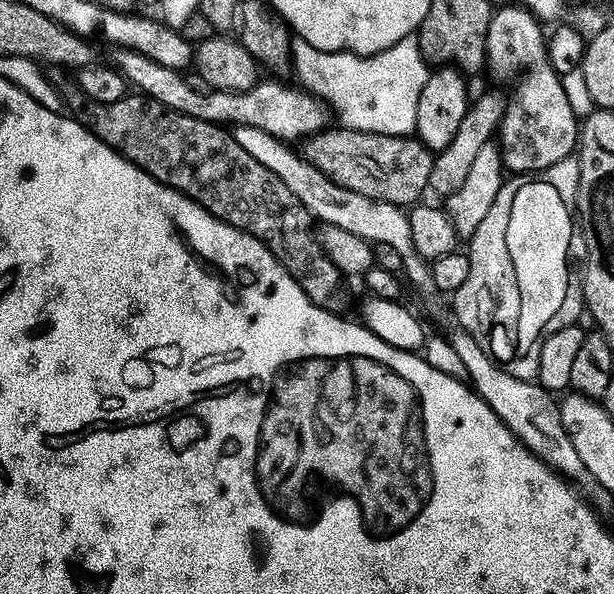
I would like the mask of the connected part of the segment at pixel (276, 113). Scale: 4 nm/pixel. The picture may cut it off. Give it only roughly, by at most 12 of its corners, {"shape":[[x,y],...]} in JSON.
{"shape":[[287,82],[200,89],[200,119],[303,140],[329,126],[323,99]]}

